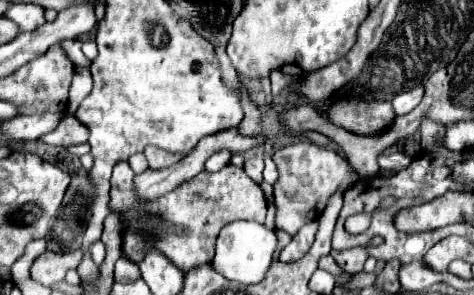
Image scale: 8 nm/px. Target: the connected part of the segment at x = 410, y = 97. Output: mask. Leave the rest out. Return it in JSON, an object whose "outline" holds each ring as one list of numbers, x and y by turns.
{"outline":[[418,85,418,87,414,87,414,89,406,91,406,93,398,93,398,95,392,99,394,113,396,113,396,115,406,115,406,113,410,113,410,111,420,103,422,95,424,95,422,85]]}

